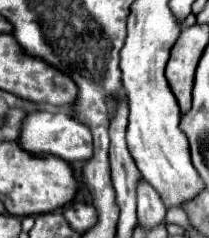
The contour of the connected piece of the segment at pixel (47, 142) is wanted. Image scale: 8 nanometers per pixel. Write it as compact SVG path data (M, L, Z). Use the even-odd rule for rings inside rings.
M48 111L28 113L22 125L20 145L30 153L52 153L66 161L88 161L92 157L90 127L78 119L68 117L66 113L48 113Z

